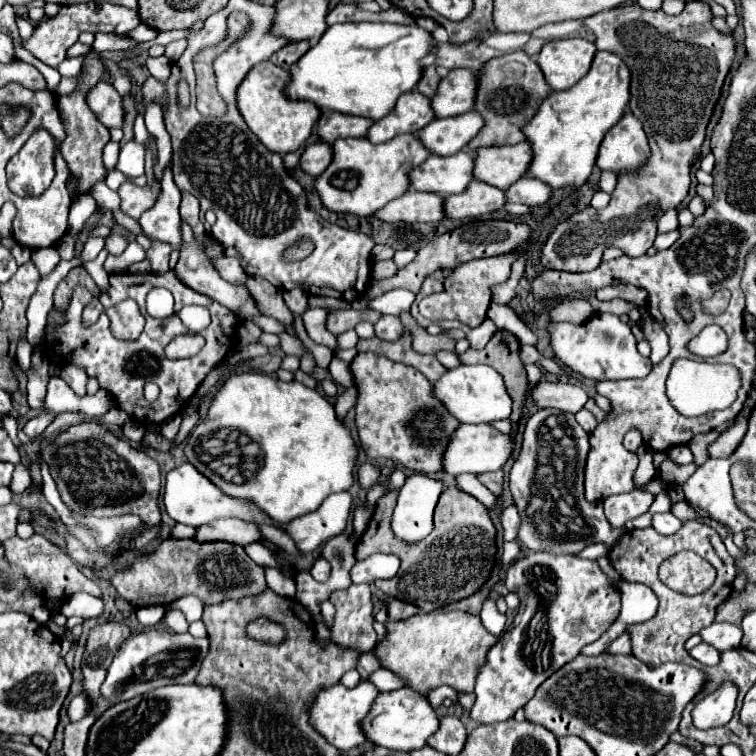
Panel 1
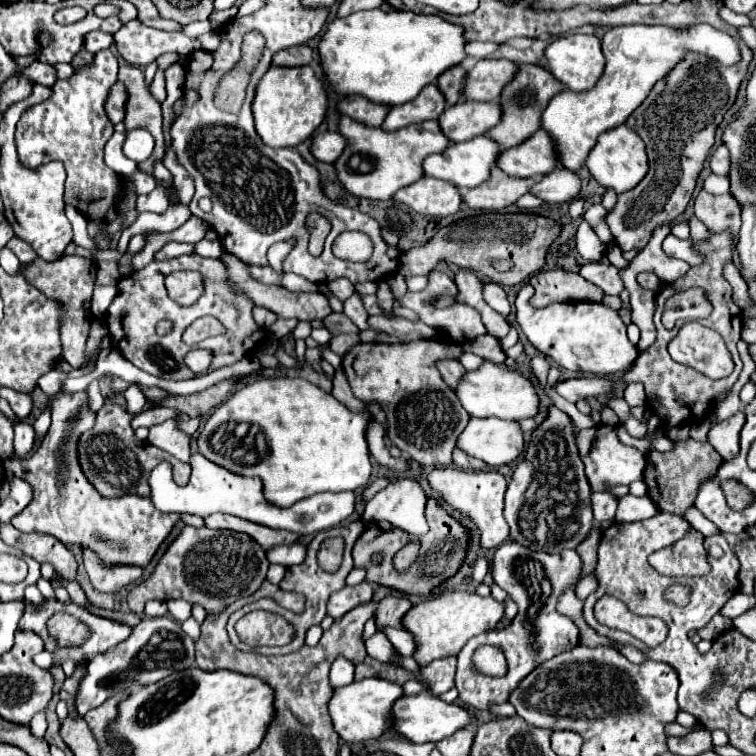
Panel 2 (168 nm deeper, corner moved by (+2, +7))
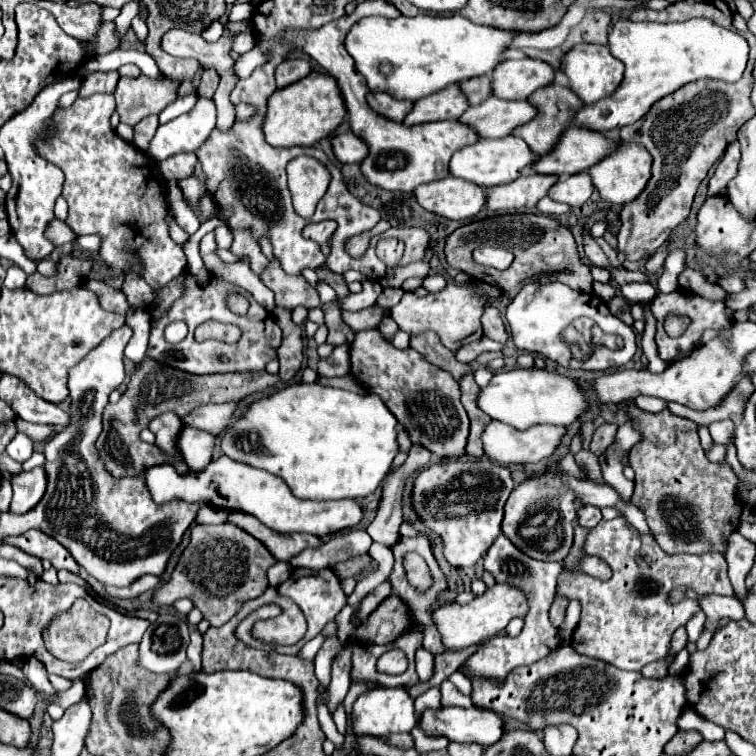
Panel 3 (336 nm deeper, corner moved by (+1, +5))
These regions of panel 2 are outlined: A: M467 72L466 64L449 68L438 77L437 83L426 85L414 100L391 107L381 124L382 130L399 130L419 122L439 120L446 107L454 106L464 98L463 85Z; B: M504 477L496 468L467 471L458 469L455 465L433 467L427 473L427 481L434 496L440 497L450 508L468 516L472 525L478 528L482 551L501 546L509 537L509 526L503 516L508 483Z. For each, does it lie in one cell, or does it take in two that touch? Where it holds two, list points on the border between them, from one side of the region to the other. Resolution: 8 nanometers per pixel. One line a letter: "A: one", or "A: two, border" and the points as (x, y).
A: two, border (437, 83), (437, 88), (445, 98), (447, 106)
B: one

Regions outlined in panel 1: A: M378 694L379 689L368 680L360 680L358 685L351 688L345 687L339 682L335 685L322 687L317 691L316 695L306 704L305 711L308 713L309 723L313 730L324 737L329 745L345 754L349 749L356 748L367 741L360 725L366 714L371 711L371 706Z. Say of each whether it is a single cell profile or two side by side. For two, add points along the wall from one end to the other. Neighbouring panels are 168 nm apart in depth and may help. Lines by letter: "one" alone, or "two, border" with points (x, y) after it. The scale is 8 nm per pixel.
A: one

